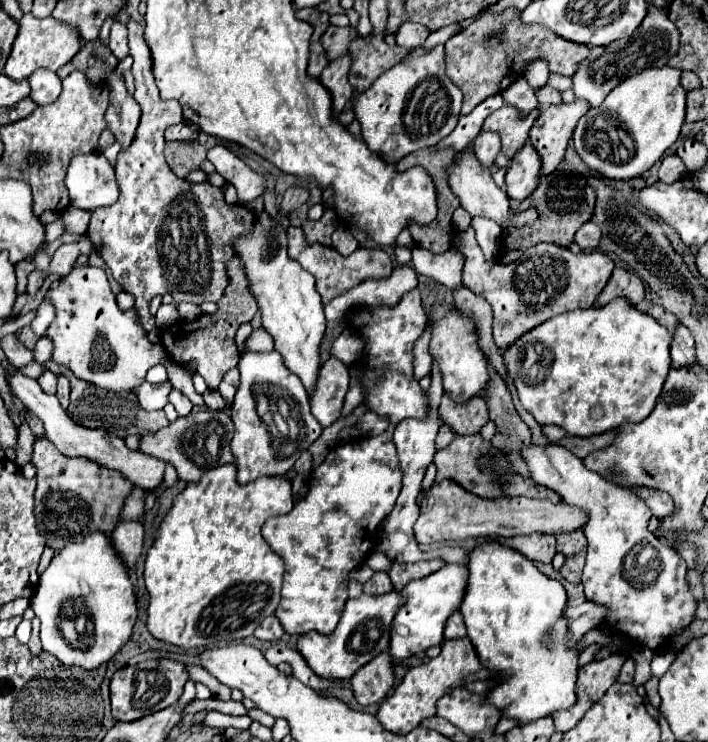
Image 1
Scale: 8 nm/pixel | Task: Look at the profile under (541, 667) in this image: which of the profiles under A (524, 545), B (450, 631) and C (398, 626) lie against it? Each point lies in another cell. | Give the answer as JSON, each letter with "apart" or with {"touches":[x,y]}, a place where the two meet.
{"A":{"touches":[515,550]},"B":{"touches":[463,621]},"C":{"touches":[464,586]}}

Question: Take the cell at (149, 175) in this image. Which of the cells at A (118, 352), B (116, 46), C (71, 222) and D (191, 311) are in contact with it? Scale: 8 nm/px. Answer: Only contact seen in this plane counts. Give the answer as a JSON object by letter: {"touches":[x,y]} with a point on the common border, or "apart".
{"A":{"touches":[138,321]},"B":{"touches":[128,39]},"C":{"touches":[89,223]},"D":{"touches":[187,301]}}

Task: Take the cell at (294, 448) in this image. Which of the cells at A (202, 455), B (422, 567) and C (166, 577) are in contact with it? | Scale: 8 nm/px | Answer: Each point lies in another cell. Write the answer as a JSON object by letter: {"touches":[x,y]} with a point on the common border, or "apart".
{"A":{"touches":[232,436]},"B":"apart","C":{"touches":[252,480]}}

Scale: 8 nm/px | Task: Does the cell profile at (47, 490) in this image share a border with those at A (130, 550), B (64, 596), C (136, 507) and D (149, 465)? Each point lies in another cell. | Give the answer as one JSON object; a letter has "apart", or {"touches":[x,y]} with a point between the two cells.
{"A":{"touches":[114,526]},"B":{"touches":[83,538]},"C":{"touches":[124,502]},"D":{"touches":[89,460]}}

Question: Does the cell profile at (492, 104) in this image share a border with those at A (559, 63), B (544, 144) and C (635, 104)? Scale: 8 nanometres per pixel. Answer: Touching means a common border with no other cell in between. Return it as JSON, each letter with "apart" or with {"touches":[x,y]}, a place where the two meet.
{"A":{"touches":[481,102]},"B":"apart","C":"apart"}

